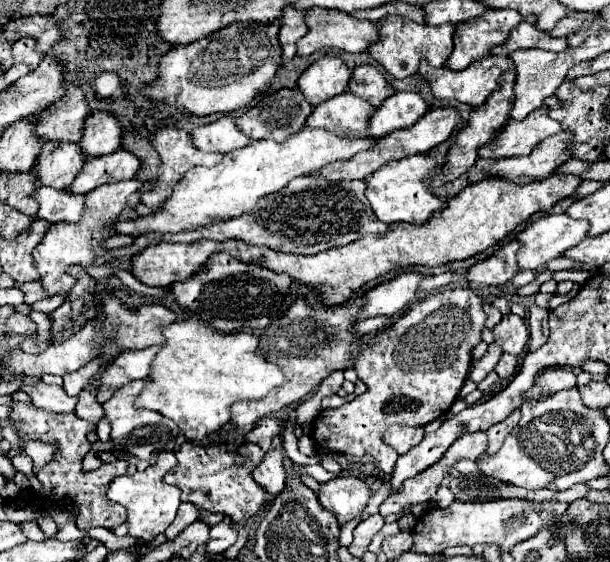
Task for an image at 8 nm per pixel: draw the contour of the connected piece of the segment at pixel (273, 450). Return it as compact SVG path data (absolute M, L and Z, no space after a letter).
M274 438L270 450L264 454L262 462L252 470L252 478L266 494L280 494L284 490L286 468L284 468L284 452L282 440Z

